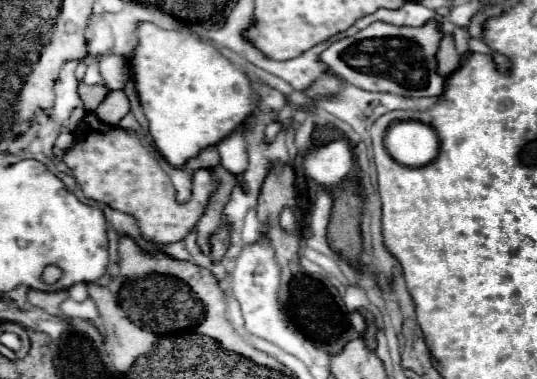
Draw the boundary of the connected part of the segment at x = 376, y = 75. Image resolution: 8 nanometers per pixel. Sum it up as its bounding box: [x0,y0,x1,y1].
[323,20,447,98]

